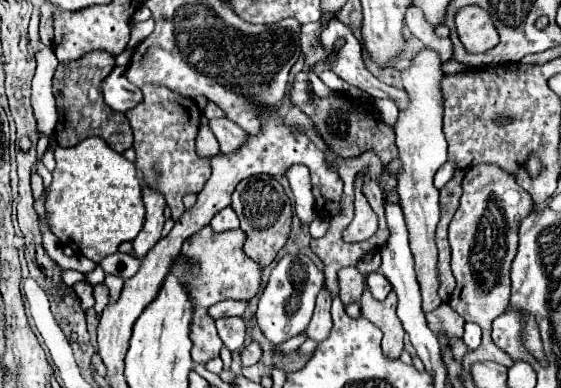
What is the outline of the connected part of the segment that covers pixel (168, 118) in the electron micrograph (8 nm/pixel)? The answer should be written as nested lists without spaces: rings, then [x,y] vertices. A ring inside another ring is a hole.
[[[146,85],[142,87],[144,101],[126,111],[128,123],[134,131],[136,167],[142,171],[142,183],[160,191],[172,209],[172,219],[178,221],[184,213],[182,197],[186,193],[200,193],[210,177],[210,159],[196,155],[196,133],[200,123],[200,111],[192,99],[186,99],[166,87]]]

